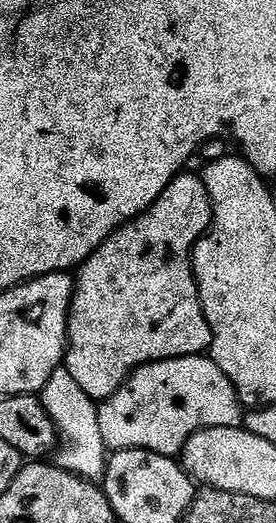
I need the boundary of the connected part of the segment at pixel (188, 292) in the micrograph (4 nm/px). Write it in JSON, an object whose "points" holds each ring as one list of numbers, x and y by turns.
{"points":[[182,171,163,191,163,195,159,195,159,199,155,199,155,203,150,209,143,211,134,221,128,221,126,225,116,229,76,270,75,284,73,286,73,302,69,308,69,344,65,351,63,368,71,371,75,383,79,383,79,387,83,387,83,391,87,391,87,395,92,401,100,403,111,395,115,395,115,391,119,391,122,383,140,365,146,365,152,361,166,361,172,357,196,357,204,354,212,346,213,332,205,318,205,312,201,306,201,296,197,290,197,280,193,274,193,248,205,236,205,232,207,232,209,224,212,222,213,204,207,195,207,187,204,180,198,174]]}

